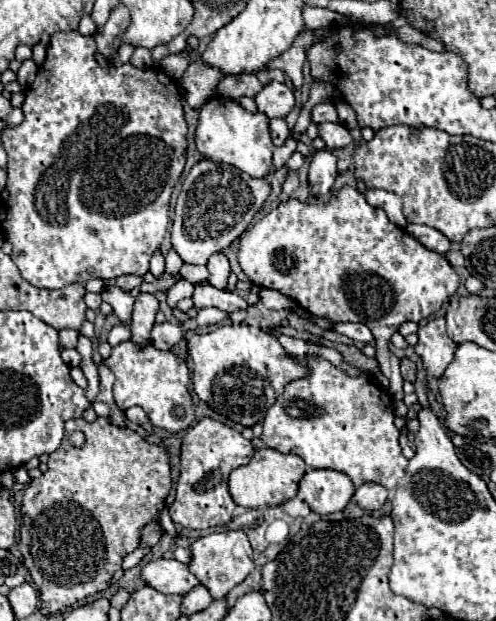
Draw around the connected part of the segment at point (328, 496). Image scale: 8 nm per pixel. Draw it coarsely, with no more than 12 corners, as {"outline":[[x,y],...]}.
{"outline":[[310,468],[298,498],[316,514],[344,510],[354,484],[338,470]]}

